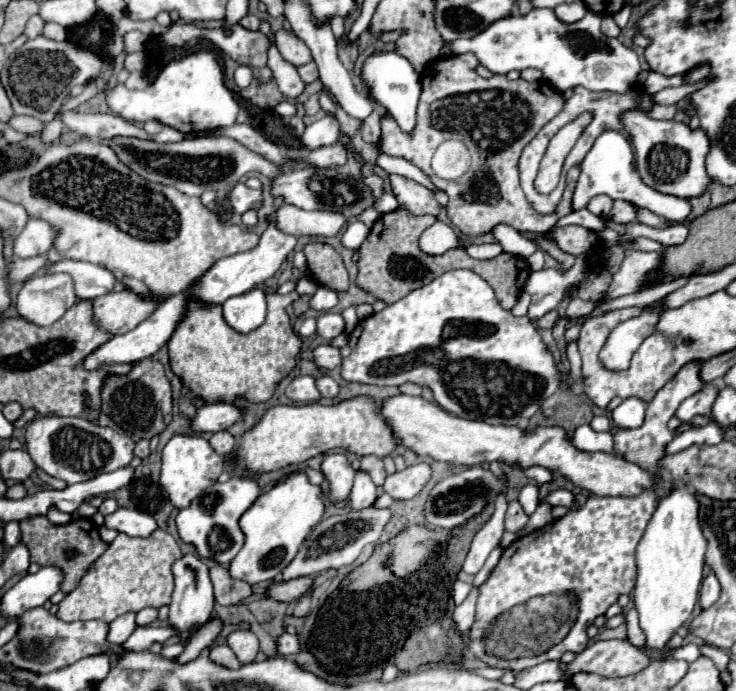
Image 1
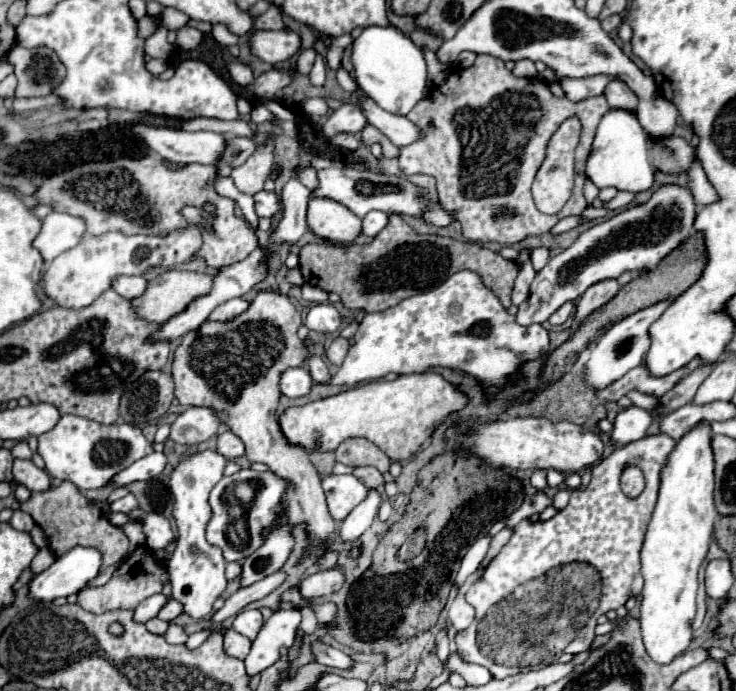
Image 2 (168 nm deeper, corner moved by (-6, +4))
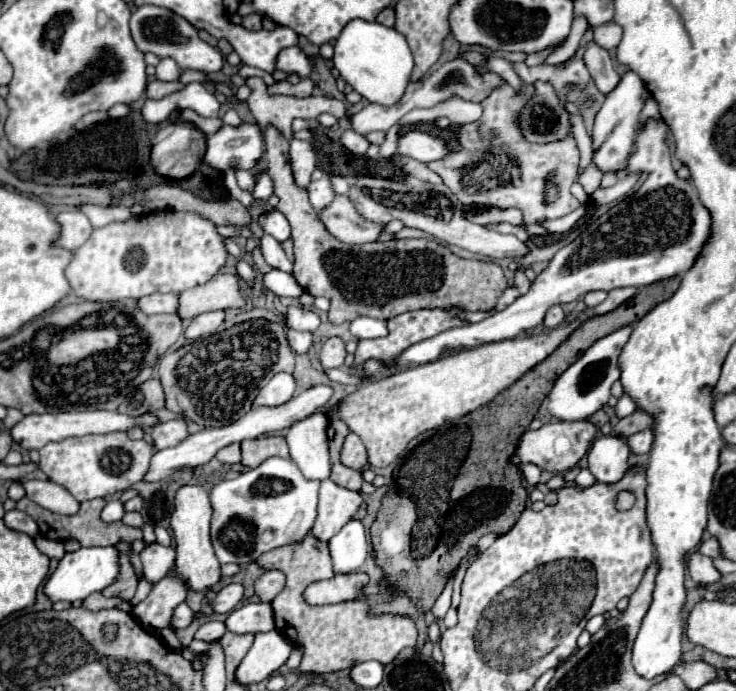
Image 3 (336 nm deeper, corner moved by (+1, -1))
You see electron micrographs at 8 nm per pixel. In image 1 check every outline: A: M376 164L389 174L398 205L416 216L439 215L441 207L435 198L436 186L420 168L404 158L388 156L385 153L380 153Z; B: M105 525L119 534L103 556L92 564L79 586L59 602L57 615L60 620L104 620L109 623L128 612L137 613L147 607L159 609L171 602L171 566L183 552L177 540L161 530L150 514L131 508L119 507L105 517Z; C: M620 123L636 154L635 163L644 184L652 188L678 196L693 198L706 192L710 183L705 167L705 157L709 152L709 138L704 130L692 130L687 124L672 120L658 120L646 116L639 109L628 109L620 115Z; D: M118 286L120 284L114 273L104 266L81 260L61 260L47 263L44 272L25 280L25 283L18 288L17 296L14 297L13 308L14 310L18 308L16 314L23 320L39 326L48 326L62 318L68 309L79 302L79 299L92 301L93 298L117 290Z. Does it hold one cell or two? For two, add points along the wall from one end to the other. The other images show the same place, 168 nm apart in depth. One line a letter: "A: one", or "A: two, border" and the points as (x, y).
A: two, border (389, 175), (401, 175), (428, 187), (434, 192)
B: two, border (158, 526), (151, 534), (145, 537), (130, 536), (123, 532), (119, 533)
C: one
D: two, border (44, 272), (69, 273), (74, 281), (74, 291), (79, 298)

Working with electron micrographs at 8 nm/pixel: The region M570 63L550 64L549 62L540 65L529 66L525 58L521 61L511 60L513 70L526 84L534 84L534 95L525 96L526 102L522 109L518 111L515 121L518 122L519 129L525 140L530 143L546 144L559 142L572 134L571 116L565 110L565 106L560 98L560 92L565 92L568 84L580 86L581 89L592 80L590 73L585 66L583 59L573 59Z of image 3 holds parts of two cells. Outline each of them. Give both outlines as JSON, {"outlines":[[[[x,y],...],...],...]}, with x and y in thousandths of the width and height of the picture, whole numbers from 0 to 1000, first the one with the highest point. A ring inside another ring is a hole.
{"outlines":[[[[709,84],[708,88],[694,87],[694,94],[712,120],[726,122],[728,117],[739,117],[761,135],[769,132],[772,122],[788,124],[792,129],[799,123],[799,117],[804,116],[792,85],[774,88],[769,94],[739,90],[734,94],[719,96],[713,84]]],[[[728,117],[726,137],[713,142],[713,152],[700,172],[713,203],[742,208],[760,205],[777,194],[776,168],[749,122]]]]}

